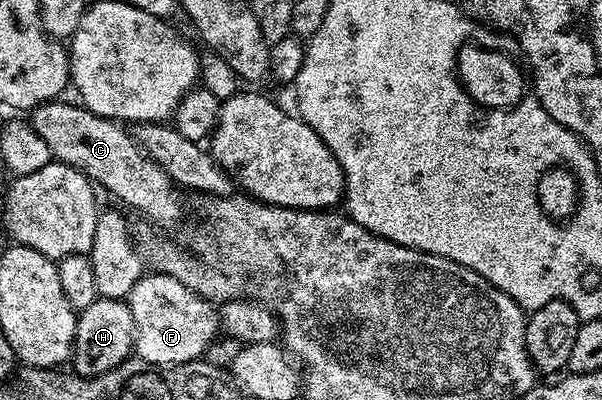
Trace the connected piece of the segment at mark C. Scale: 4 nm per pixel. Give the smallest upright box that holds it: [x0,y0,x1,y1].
[30,98,184,228]

